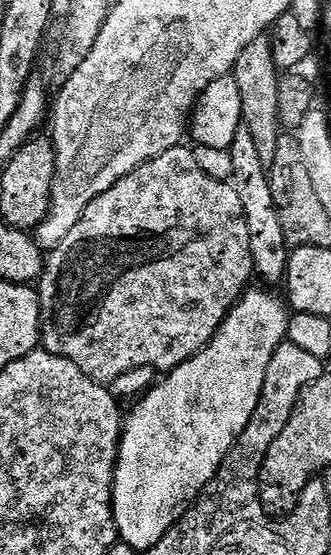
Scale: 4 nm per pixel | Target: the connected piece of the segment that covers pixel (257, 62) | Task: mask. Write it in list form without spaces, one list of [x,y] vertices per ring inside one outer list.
[[[269,36],[258,37],[244,51],[240,51],[240,59],[236,59],[232,74],[236,86],[240,89],[240,99],[243,101],[242,123],[246,124],[255,139],[256,151],[262,164],[270,167],[278,157],[278,79],[280,70],[272,59],[272,47]]]

